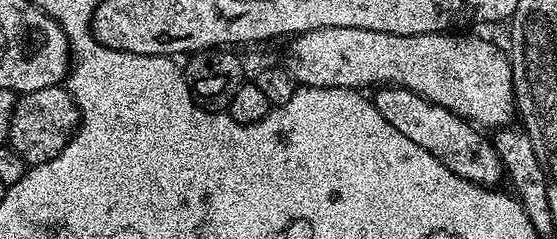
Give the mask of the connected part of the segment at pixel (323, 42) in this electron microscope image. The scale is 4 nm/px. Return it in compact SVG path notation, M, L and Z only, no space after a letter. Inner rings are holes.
M313 29L306 31L300 35L294 36L290 40L291 43L287 47L287 56L281 59L282 66L287 68L287 72L295 78L296 84L305 87L354 87L356 89L378 89L384 85L393 87L404 87L413 93L417 93L421 97L425 97L430 103L441 105L445 109L449 109L455 115L461 116L469 123L488 129L502 129L510 126L517 115L515 105L515 87L512 85L512 69L510 58L502 51L494 47L487 39L478 39L477 36L471 35L475 33L436 33L433 35L390 35L389 33L377 33L373 29ZM475 95L487 95L487 107L479 107L479 111L475 111L475 107L471 107L471 111L467 111L467 103L471 103L471 99L475 99Z

